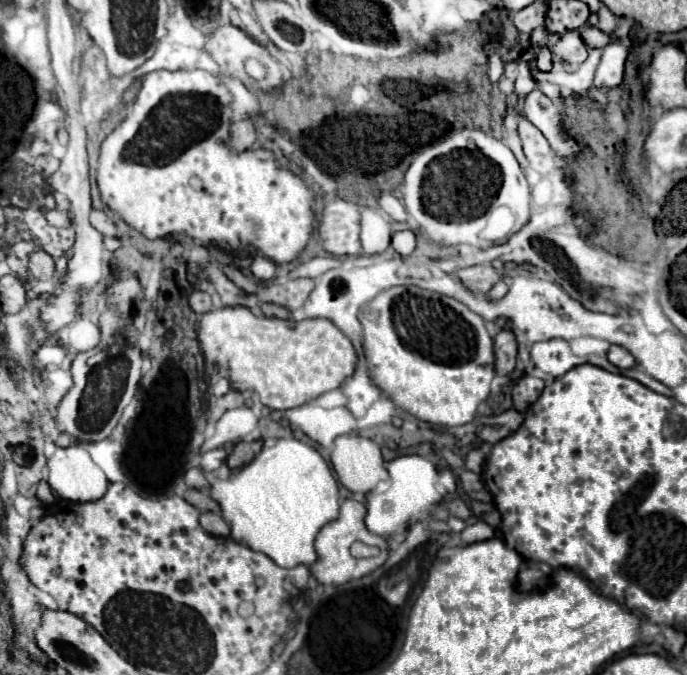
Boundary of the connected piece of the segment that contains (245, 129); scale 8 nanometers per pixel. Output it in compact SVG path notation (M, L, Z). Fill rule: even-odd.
M235 122L231 126L231 148L235 152L243 152L247 148L253 148L257 140L257 134L255 134L255 128L251 122Z

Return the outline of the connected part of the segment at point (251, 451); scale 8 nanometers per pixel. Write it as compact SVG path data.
M253 440L253 442L237 442L235 446L233 446L233 452L229 454L229 458L227 458L227 464L229 464L229 468L241 468L245 462L249 462L249 460L253 460L257 454L259 454L259 450L263 448L263 440Z

